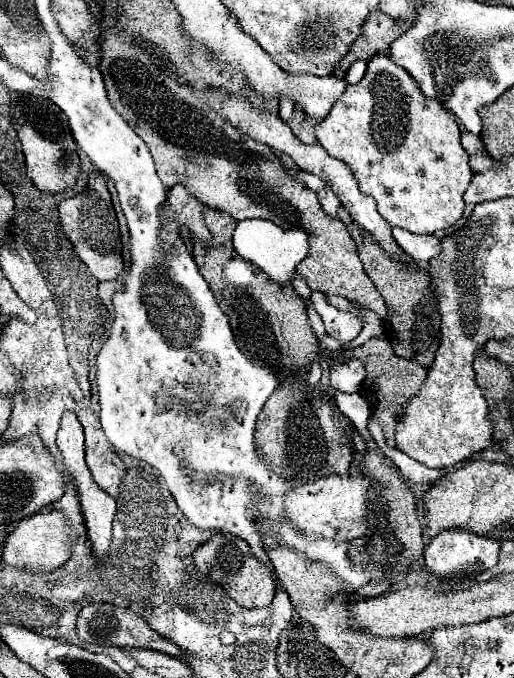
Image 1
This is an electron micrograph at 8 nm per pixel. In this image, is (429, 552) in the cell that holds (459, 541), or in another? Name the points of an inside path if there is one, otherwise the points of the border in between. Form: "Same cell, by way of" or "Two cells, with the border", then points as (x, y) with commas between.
Same cell, by way of (453, 554)

